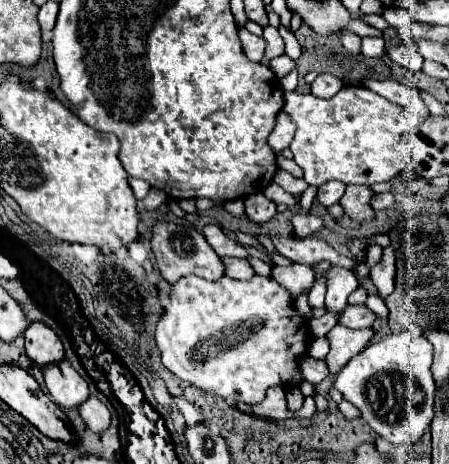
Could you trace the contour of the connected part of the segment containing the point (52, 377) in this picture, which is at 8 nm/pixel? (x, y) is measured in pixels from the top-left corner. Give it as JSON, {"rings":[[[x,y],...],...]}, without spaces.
{"rings":[[[61,361],[57,365],[43,367],[45,385],[49,389],[49,397],[61,409],[77,409],[89,397],[89,389],[85,379],[69,365],[69,361]]]}

